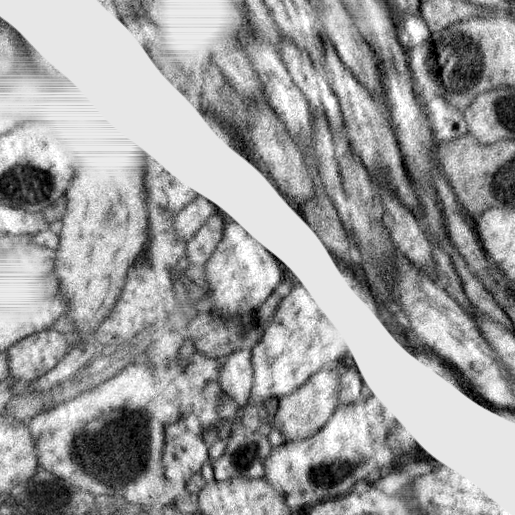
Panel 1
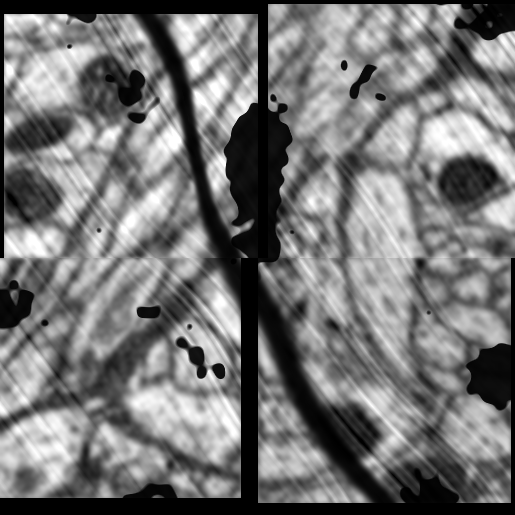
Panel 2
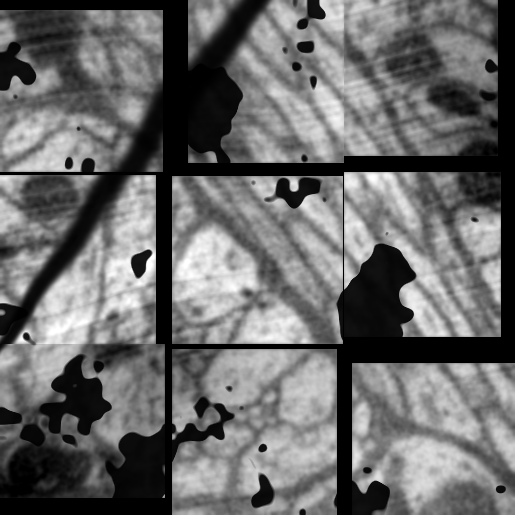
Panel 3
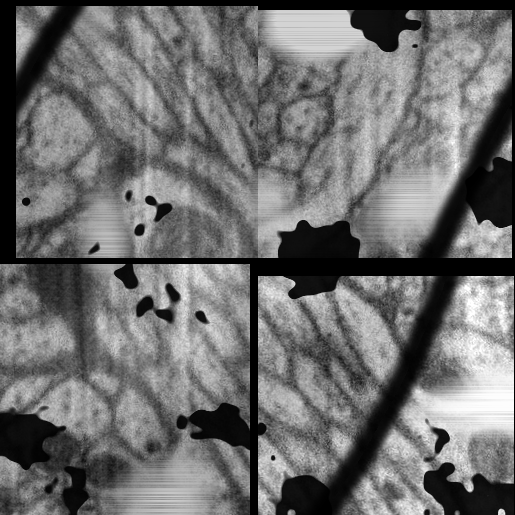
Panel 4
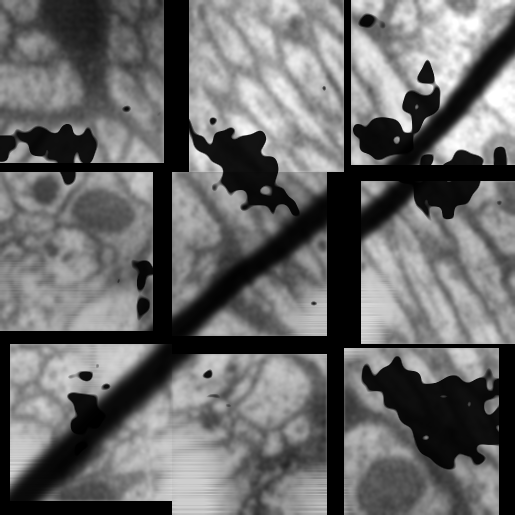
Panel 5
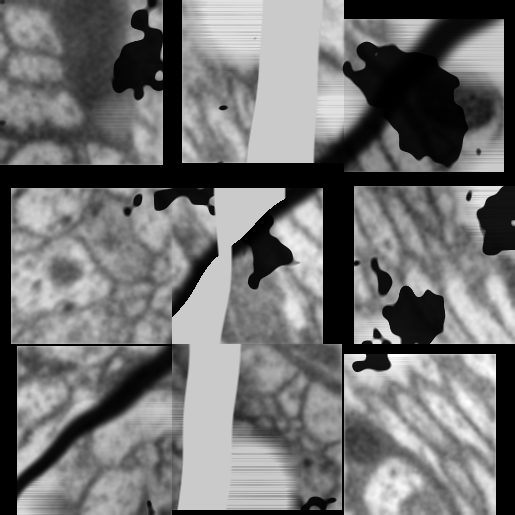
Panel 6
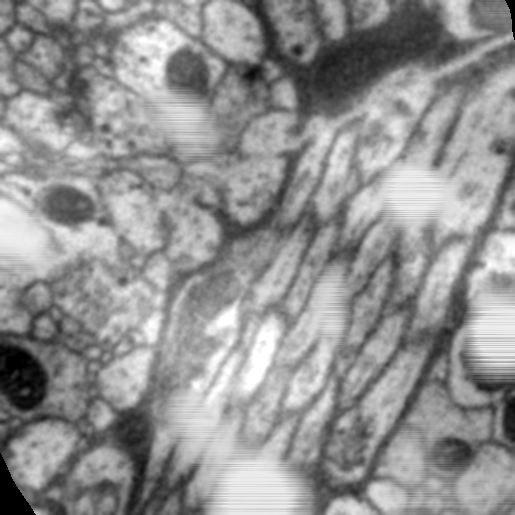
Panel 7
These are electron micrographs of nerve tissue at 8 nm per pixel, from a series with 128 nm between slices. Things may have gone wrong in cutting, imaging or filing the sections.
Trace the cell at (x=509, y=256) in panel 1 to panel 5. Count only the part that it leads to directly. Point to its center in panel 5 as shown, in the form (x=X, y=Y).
(x=509, y=232)

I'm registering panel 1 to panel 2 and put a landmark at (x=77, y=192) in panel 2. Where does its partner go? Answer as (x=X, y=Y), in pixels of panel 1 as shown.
(x=474, y=173)

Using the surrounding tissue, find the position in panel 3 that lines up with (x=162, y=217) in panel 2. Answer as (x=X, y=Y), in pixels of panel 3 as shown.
(x=355, y=200)

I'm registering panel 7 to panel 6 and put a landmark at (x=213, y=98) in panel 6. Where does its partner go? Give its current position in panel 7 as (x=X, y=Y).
(x=384, y=132)

